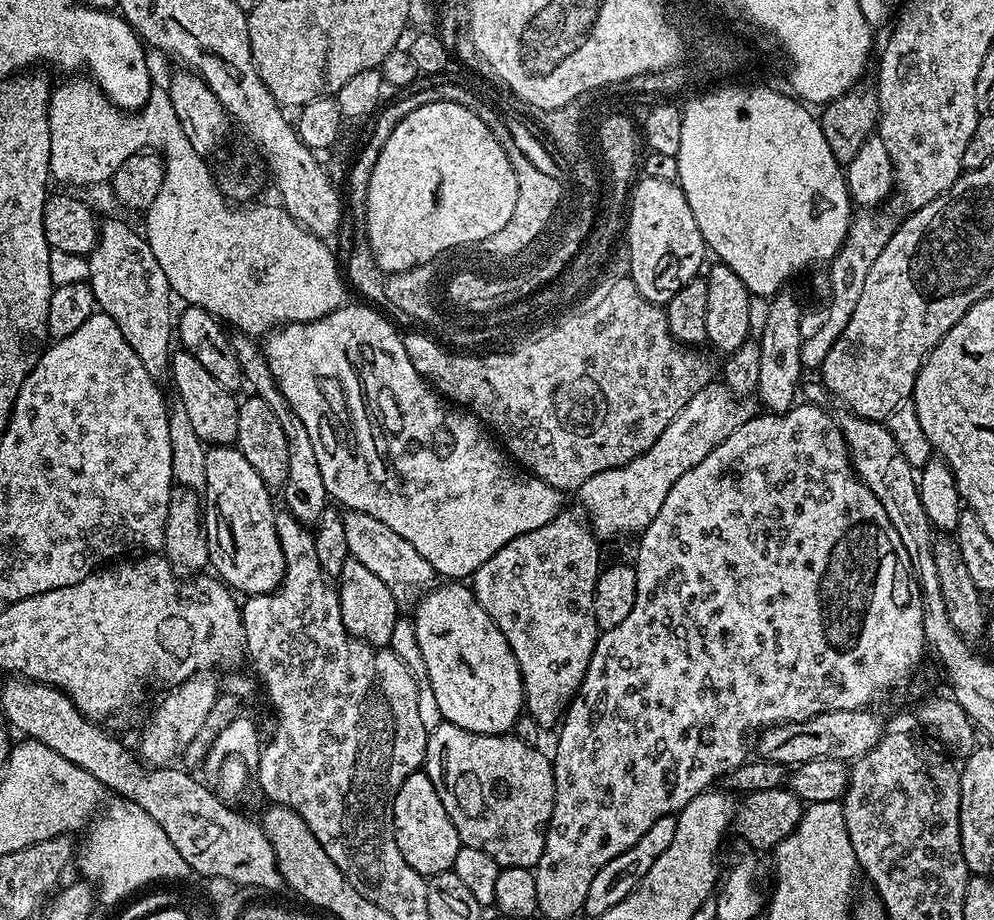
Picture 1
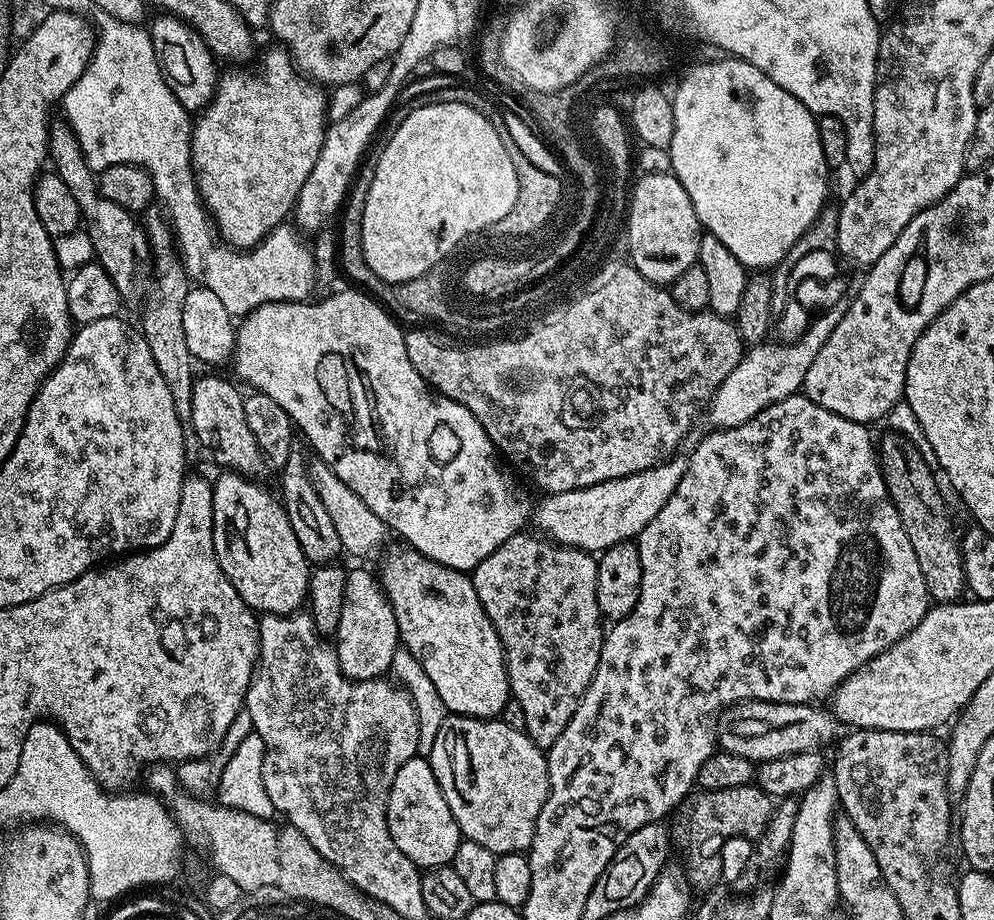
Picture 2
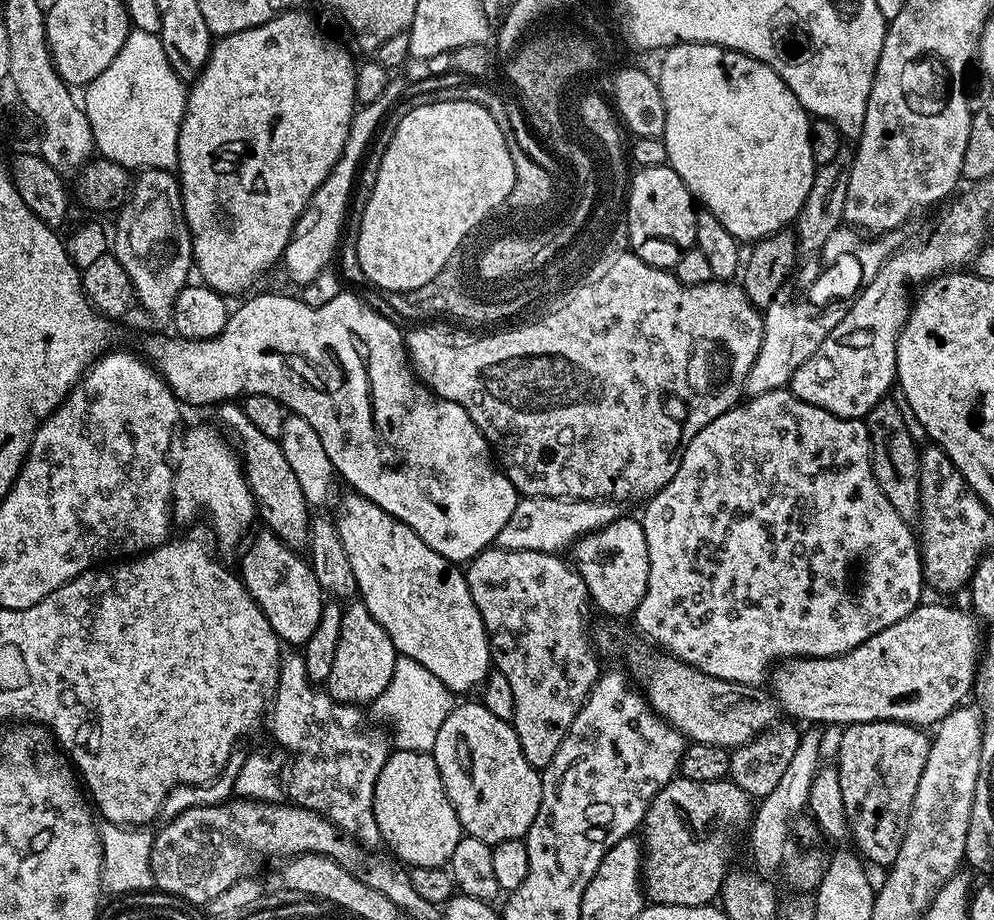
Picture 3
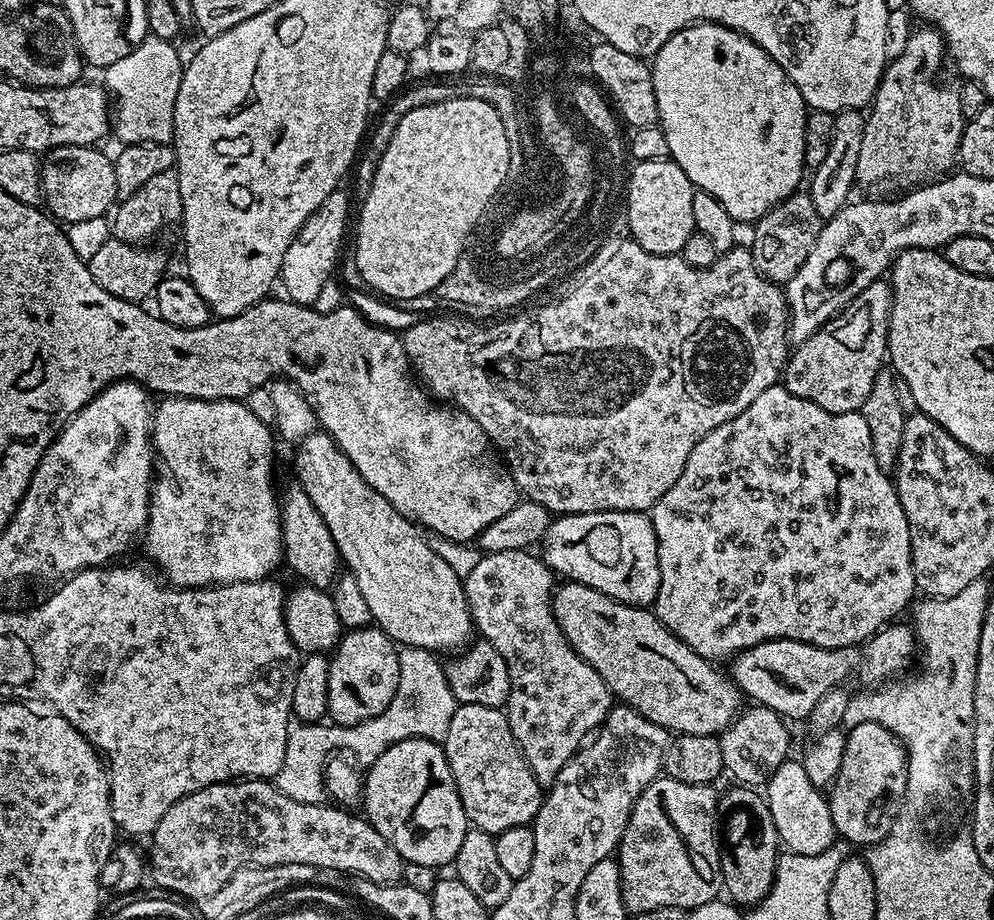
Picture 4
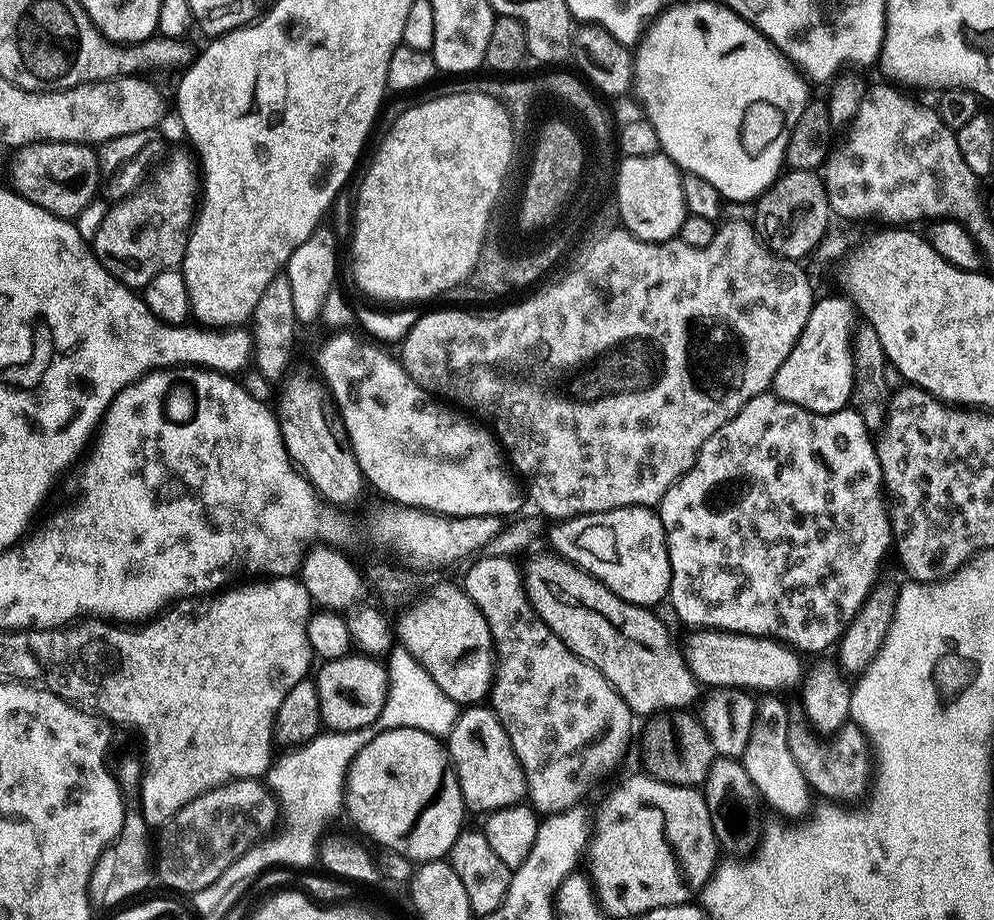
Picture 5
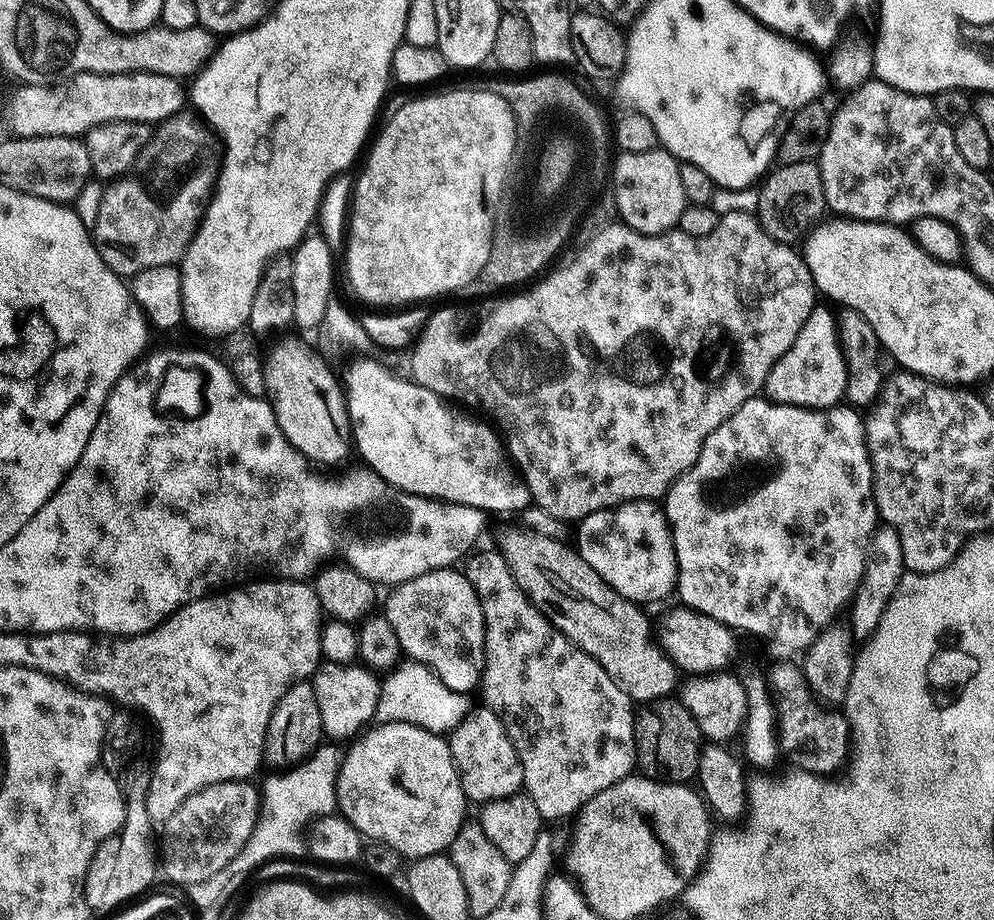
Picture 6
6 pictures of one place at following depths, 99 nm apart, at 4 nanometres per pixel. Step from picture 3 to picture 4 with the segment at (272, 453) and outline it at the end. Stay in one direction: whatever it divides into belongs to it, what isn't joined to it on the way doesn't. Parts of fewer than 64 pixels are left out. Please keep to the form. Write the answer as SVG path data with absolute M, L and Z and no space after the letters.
M292 482L285 492L283 489L280 521L284 539L283 563L289 564L301 576L299 579L303 583L311 584L313 588L331 589L342 568L340 552L336 549L336 543L330 534L330 526L326 526L322 514L318 514L314 502L310 502L306 490L301 488L299 483Z

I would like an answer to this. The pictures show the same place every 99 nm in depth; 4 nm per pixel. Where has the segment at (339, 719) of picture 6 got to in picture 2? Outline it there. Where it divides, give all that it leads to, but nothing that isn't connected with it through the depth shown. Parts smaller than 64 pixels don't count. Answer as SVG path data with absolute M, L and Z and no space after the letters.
M364 568L346 571L346 594L342 601L342 619L334 637L336 657L342 674L352 680L379 680L392 667L392 659L401 647L398 622L380 581Z

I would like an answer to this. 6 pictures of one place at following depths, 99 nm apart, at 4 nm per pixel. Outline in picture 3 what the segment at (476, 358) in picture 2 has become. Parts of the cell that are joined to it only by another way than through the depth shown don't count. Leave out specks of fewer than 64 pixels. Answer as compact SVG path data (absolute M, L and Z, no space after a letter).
M624 250L621 256L613 258L608 269L605 267L595 279L582 286L579 295L551 319L537 324L536 327L526 328L523 332L511 332L506 336L495 333L496 340L486 340L478 336L472 338L472 341L468 338L461 339L459 343L464 349L464 356L460 356L460 368L464 368L464 376L460 376L460 384L452 384L452 372L448 372L448 348L454 343L450 329L435 328L432 324L425 328L407 329L404 346L408 350L411 371L441 400L449 400L466 410L474 426L478 426L478 430L488 439L499 467L508 475L521 497L558 496L570 500L643 501L663 490L670 478L678 474L680 455L684 453L684 447L694 438L694 434L698 434L702 426L714 422L718 414L726 414L726 410L741 403L751 366L758 358L759 348L762 346L763 328L761 309L755 308L750 298L746 298L739 283L713 278L705 284L686 286L678 282L675 271L650 266L631 250Z

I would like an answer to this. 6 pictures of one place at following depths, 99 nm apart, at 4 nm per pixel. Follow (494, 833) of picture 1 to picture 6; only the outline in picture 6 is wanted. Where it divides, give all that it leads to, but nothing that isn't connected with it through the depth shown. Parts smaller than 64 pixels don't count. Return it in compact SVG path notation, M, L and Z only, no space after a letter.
M473 707L468 717L450 733L452 757L460 785L469 801L487 802L506 796L515 796L524 787L522 762L506 734L499 718L489 708Z

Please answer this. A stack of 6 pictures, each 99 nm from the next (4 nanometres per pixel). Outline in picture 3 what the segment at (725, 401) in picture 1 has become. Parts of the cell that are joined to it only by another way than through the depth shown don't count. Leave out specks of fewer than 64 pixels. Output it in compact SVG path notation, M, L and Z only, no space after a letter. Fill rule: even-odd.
M784 285L774 296L770 306L763 311L762 346L745 384L745 391L749 397L761 396L789 385L794 371L818 350L826 340L827 334L830 334L830 330L834 330L849 313L852 304L850 300L832 301L824 306L813 305L807 300L794 302L794 292L791 288L791 285ZM526 496L517 499L514 514L510 514L510 522L502 526L495 547L560 554L583 536L614 522L618 518L615 507L617 508L617 505L612 500L570 500L558 496Z

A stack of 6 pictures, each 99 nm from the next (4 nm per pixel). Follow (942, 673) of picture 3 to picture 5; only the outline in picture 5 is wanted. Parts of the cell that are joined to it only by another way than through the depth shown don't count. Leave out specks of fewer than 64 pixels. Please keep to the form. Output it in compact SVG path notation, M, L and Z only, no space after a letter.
M702 630L693 633L686 644L686 659L696 680L709 689L751 690L756 694L784 694L787 688L799 685L805 679L806 667L799 660L797 649L767 636L748 636L744 632L722 632L719 630Z

